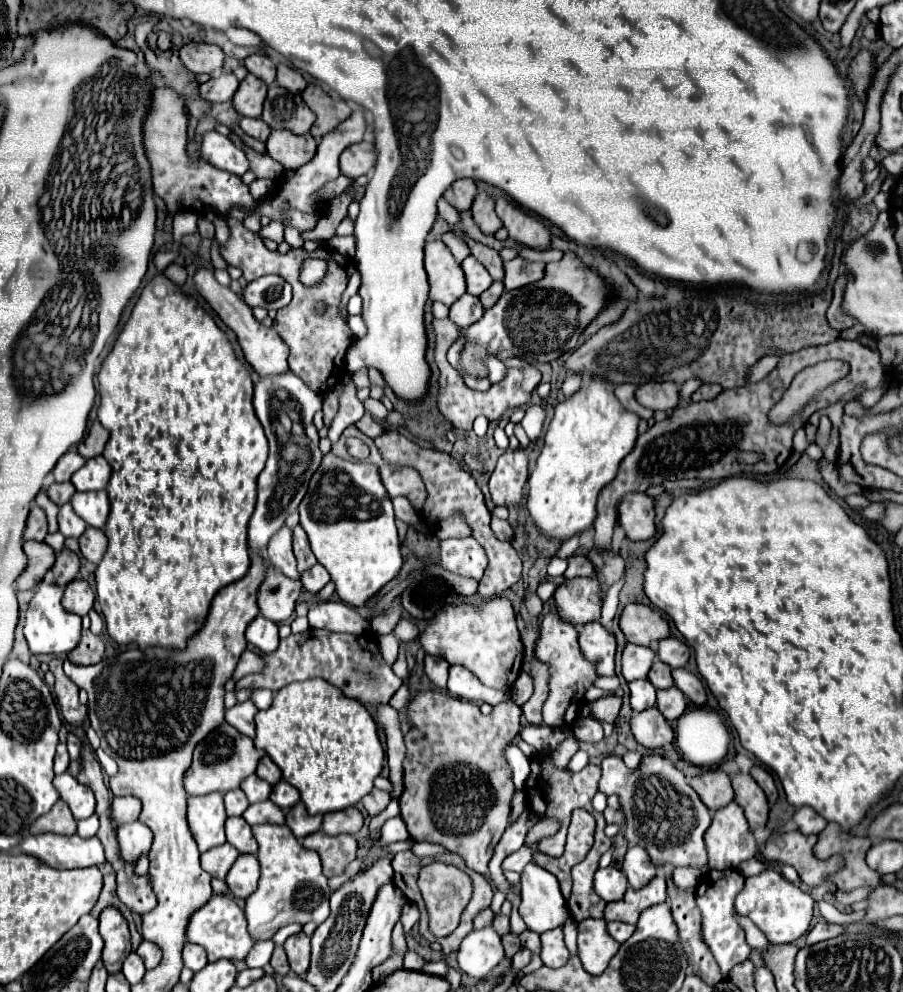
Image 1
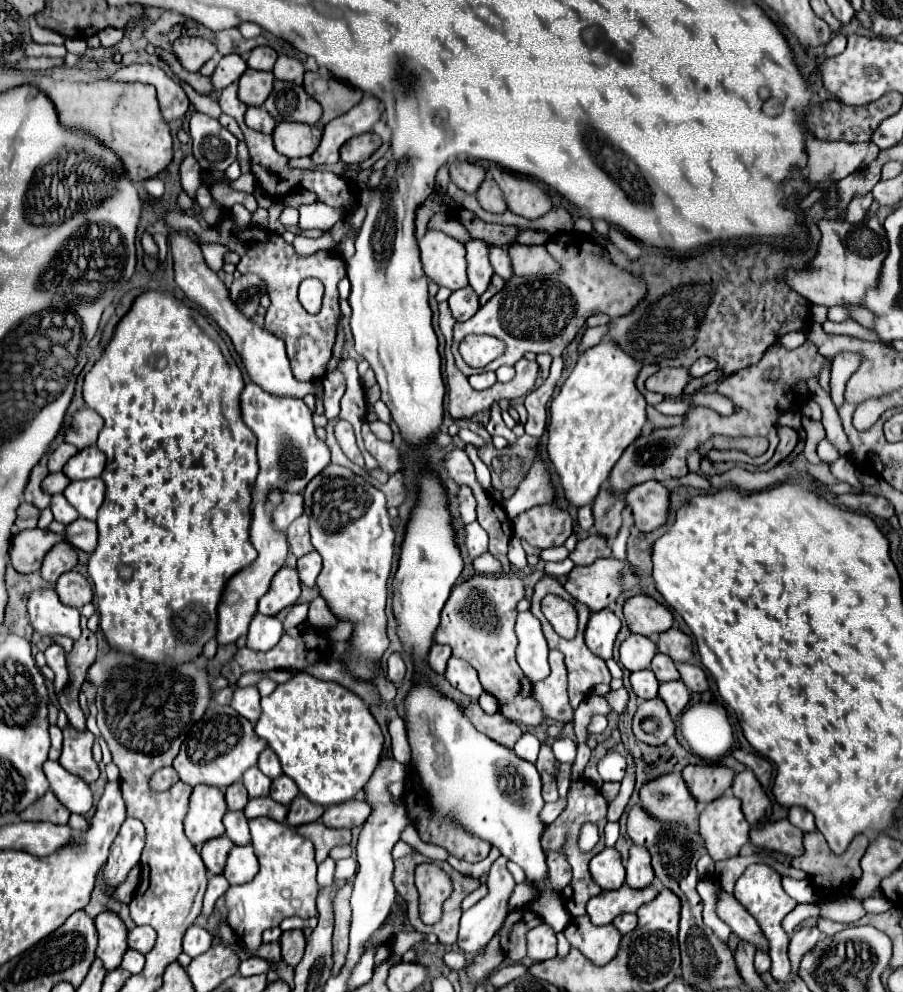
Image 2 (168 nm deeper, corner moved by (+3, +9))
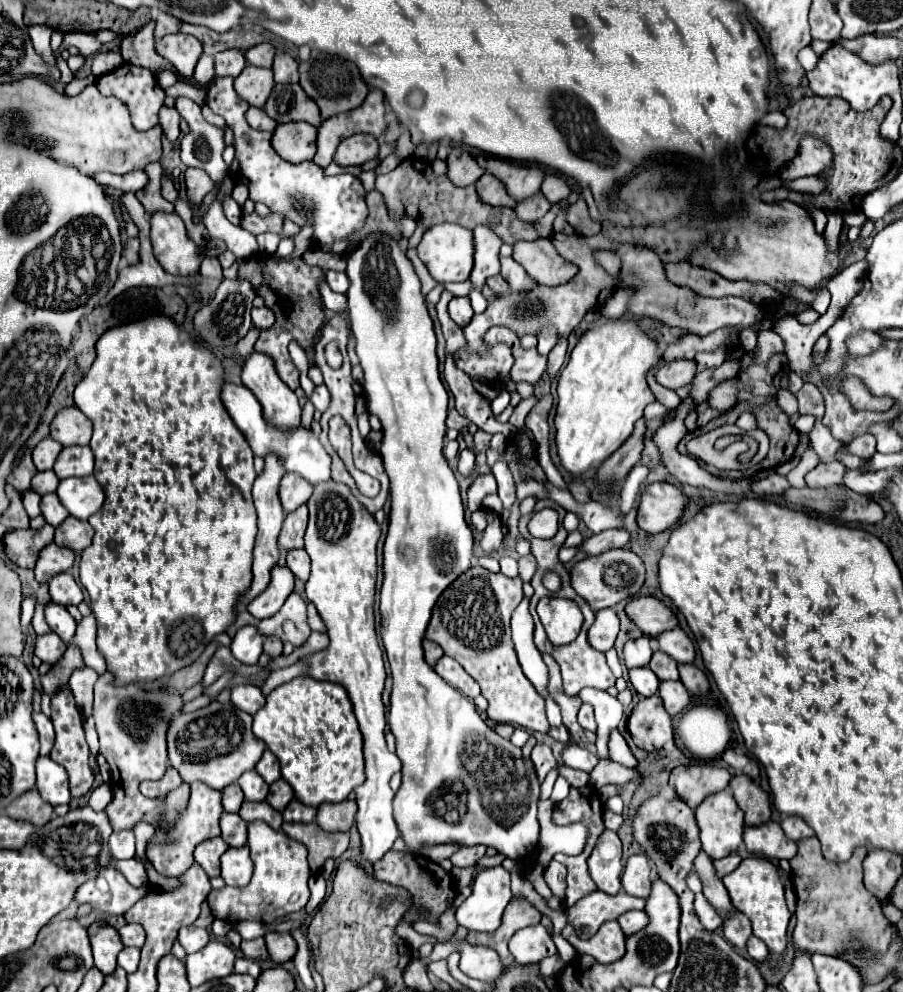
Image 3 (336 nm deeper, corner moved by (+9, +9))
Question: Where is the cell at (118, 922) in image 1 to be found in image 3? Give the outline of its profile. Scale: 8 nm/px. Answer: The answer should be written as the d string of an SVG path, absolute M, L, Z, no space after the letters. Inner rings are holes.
M96 921L88 927L90 943L92 943L92 953L94 953L94 965L104 973L110 975L116 969L116 955L122 951L122 941L120 935L114 927Z

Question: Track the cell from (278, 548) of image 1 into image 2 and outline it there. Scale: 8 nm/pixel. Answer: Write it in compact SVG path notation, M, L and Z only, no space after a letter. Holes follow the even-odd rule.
M286 493L284 501L272 511L272 523L278 531L286 533L288 525L304 513L302 509L302 493Z

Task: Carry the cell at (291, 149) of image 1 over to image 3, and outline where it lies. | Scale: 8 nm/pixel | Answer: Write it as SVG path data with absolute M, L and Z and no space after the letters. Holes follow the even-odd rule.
M282 123L274 129L272 147L288 163L312 161L316 155L316 127L306 123Z

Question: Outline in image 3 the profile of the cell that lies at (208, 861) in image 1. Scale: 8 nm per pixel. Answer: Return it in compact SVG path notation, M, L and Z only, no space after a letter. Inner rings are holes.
M216 837L216 839L204 841L202 845L196 847L194 859L206 871L208 877L220 877L220 857L226 849L228 849L228 845L224 843L224 839Z

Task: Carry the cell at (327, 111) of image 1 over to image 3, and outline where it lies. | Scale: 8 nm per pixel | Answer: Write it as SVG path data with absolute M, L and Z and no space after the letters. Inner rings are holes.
M314 51L308 61L300 63L300 85L308 93L308 97L312 97L320 107L322 119L360 107L370 91L368 85L362 81L358 67L352 61L346 61L338 55L320 53L320 51Z

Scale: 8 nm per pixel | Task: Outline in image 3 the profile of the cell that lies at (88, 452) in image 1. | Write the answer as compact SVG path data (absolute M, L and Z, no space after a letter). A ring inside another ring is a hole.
M66 407L56 413L50 423L50 437L66 445L88 445L92 437L92 423L78 407Z

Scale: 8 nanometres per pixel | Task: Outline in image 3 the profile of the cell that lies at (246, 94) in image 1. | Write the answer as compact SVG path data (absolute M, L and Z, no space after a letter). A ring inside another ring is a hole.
M246 65L244 71L234 79L236 93L254 107L264 107L272 87L274 87L272 71L254 65Z

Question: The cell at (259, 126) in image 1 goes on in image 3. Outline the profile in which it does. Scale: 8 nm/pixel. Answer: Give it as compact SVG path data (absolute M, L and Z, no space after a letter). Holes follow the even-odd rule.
M250 107L248 113L246 113L246 119L248 123L252 125L252 129L260 129L260 131L274 131L276 129L276 121L272 121L264 109L258 109L258 107Z

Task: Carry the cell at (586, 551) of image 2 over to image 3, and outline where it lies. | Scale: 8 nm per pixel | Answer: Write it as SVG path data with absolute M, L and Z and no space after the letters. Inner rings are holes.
M610 529L610 531L602 531L598 535L592 535L588 541L582 543L582 551L586 551L588 555L600 555L608 549L616 549L616 547L626 547L630 543L630 533L626 529Z

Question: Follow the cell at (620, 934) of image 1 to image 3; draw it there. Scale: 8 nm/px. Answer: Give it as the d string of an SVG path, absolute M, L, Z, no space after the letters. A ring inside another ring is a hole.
M630 911L630 913L624 913L618 919L618 923L626 935L632 935L642 931L648 925L648 917L646 917L646 911Z

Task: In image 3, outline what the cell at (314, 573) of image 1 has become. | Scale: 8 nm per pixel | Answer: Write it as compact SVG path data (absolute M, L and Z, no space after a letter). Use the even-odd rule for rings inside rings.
M304 549L288 551L288 569L302 581L308 581L310 575L310 557Z

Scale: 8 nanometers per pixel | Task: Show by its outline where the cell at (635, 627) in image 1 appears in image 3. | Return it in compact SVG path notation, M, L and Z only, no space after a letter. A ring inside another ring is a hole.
M638 597L626 605L628 617L642 629L644 635L656 637L678 625L676 615L664 601L656 597Z

